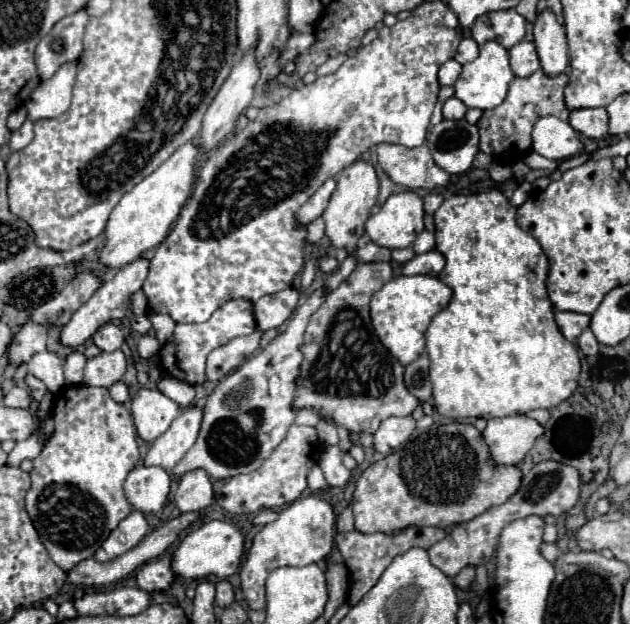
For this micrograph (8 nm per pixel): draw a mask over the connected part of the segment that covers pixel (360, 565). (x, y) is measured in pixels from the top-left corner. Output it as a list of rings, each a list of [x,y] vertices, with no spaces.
[[[416,526],[406,528],[406,530],[402,530],[398,534],[392,534],[392,536],[382,534],[382,532],[378,532],[378,534],[360,534],[356,530],[346,532],[346,534],[336,534],[338,550],[340,550],[340,554],[344,558],[344,564],[350,570],[350,578],[352,578],[350,598],[348,598],[350,604],[356,604],[378,582],[382,572],[390,566],[390,562],[398,554],[404,554],[404,552],[408,552],[414,546],[420,546],[420,548],[428,550],[430,546],[440,542],[444,536],[446,536],[446,532],[440,530],[440,528],[416,528]]]

